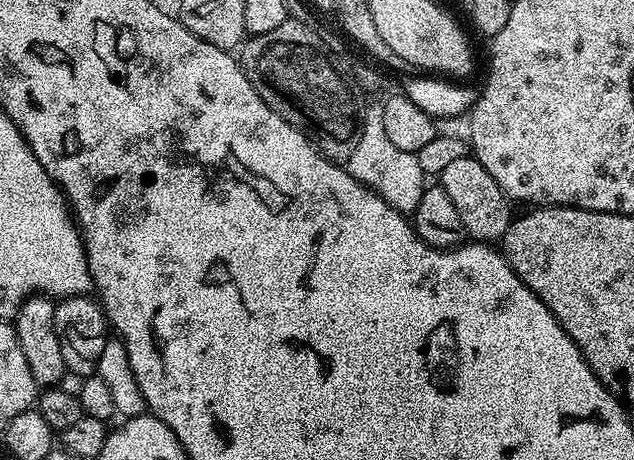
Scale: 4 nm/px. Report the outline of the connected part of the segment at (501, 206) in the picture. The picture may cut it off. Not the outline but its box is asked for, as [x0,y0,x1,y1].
[438,154,514,245]

